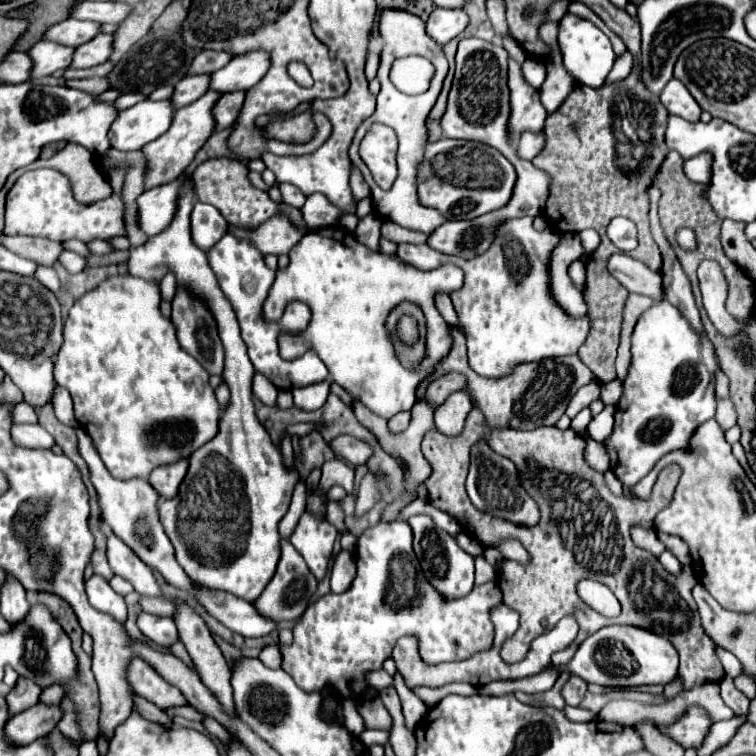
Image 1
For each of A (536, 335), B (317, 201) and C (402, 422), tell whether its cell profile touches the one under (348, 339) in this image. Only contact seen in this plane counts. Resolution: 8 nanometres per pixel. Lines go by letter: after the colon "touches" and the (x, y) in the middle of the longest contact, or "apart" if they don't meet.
A: touches (435, 268)
B: touches (325, 226)
C: touches (398, 413)

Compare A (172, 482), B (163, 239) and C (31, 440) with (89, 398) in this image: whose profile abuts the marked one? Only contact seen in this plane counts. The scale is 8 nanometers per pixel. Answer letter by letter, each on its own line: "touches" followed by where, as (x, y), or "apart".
A: touches (166, 465)
B: touches (212, 437)
C: apart

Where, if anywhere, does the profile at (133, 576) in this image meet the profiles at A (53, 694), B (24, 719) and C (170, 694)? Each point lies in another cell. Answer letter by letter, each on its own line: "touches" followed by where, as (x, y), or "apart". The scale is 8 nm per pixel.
A: apart
B: apart
C: apart

